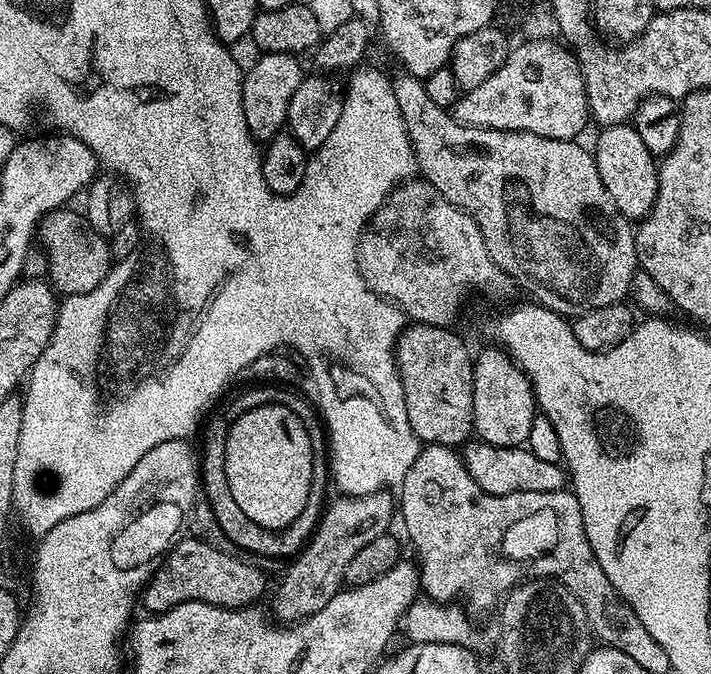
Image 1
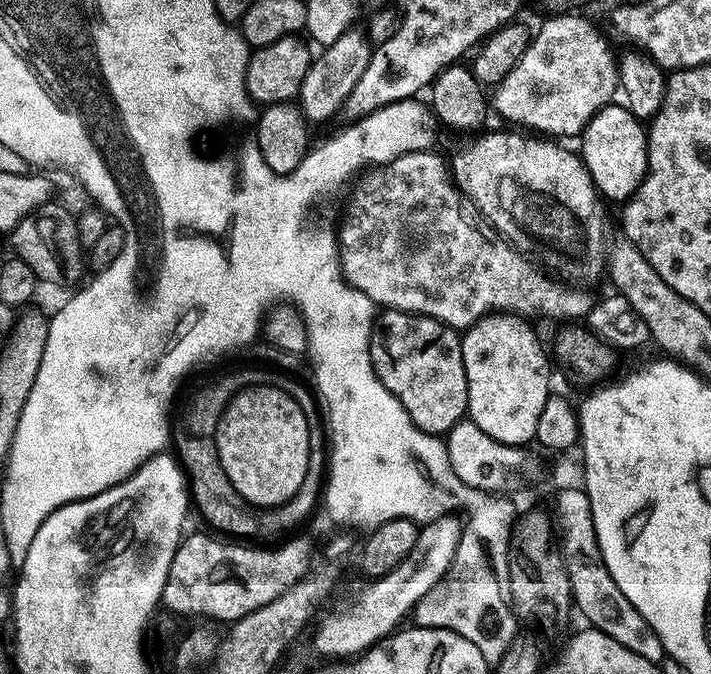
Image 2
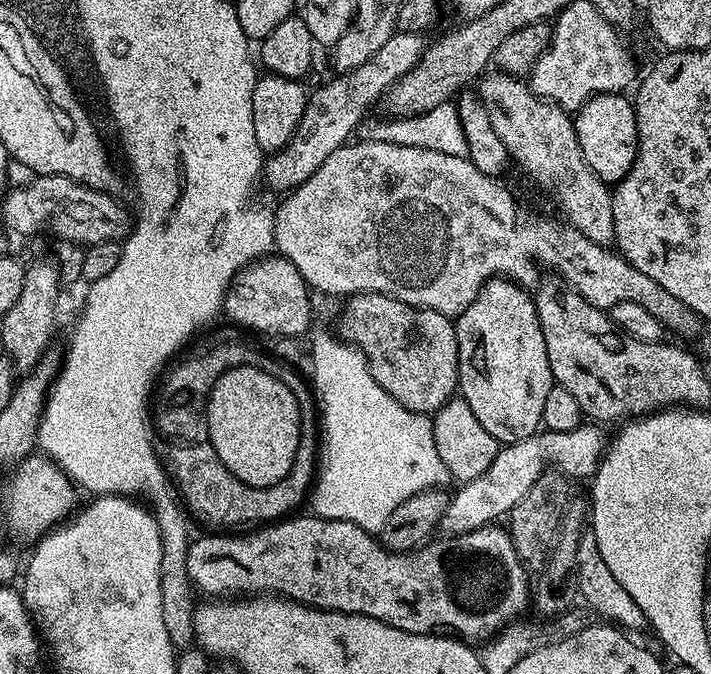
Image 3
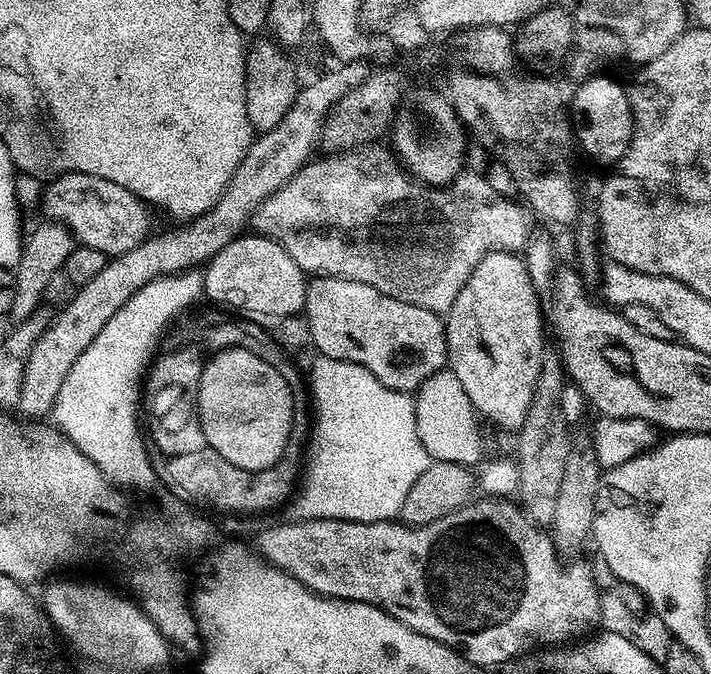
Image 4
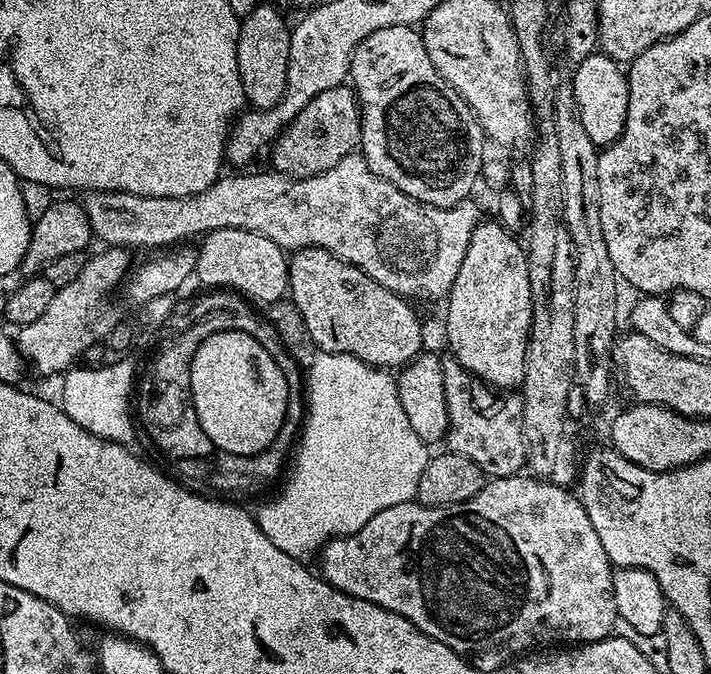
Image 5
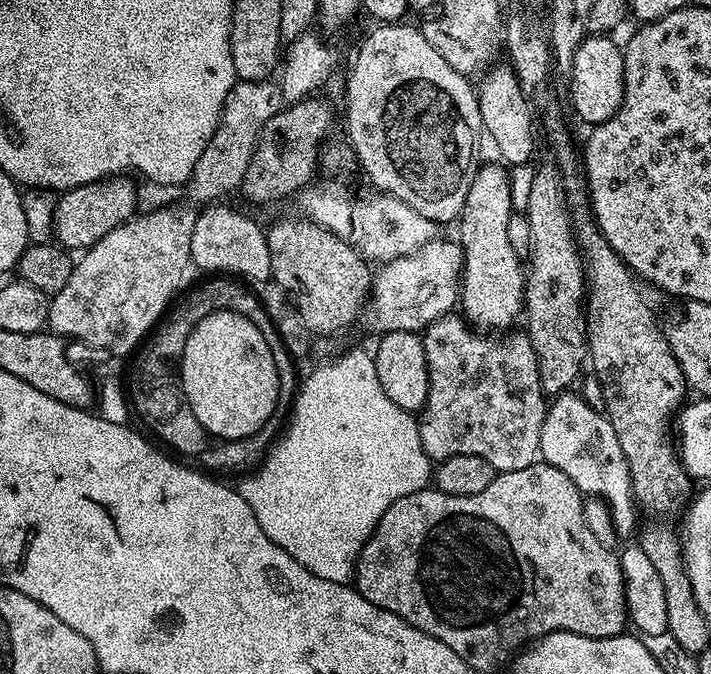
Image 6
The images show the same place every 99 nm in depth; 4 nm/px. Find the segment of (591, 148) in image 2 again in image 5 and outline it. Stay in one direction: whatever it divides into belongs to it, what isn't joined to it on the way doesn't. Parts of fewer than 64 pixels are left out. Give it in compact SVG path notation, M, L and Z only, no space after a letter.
M597 50L587 56L581 64L575 65L572 85L574 102L578 106L578 118L582 118L582 127L586 130L586 134L590 134L590 142L594 142L597 146L612 144L626 126L628 78L625 69L617 61L611 60Z

